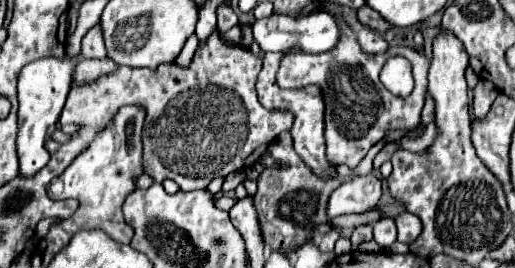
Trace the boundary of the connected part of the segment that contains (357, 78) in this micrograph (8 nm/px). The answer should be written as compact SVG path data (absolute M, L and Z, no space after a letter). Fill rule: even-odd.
M334 16L338 18L338 24L342 24L342 40L338 40L338 44L330 50L330 52L322 52L322 54L304 54L304 52L290 52L282 58L280 70L276 74L276 82L282 88L304 88L310 84L320 86L322 90L322 98L326 104L326 112L324 112L324 122L326 122L326 154L328 160L332 164L346 164L348 168L356 168L360 164L360 160L366 156L366 152L384 138L386 130L412 130L414 126L418 126L420 122L420 112L424 106L424 96L426 96L426 86L428 86L428 70L430 70L430 60L424 54L418 54L412 48L406 46L398 46L398 48L388 48L388 52L384 54L366 54L362 52L362 48L358 46L358 40L354 38L354 32L350 30L350 26L344 22L342 16ZM392 56L404 56L410 58L410 64L414 68L414 80L416 80L416 88L408 98L398 98L394 94L390 94L384 84L380 82L380 70L386 64L388 58Z

